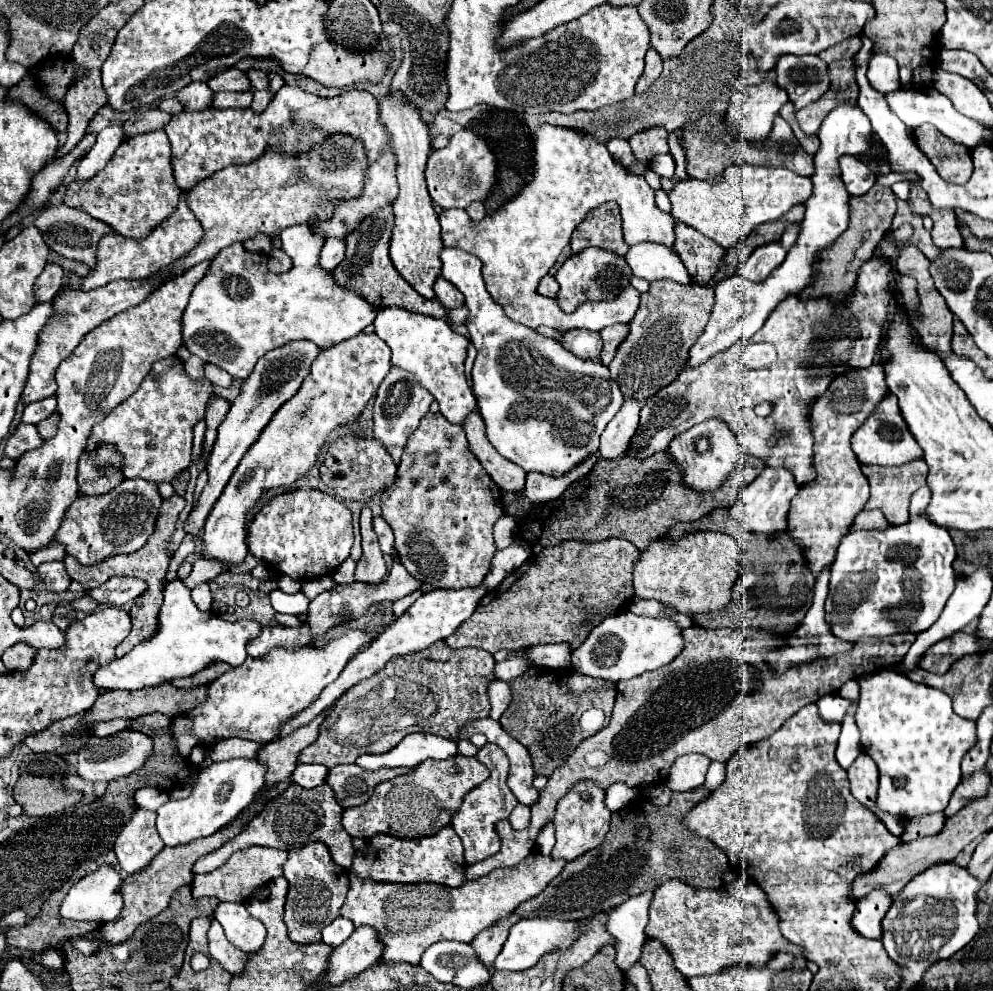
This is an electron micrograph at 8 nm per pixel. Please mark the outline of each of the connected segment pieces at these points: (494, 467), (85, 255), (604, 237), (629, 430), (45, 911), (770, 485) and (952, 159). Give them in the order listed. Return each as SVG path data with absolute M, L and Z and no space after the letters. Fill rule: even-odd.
M479 410L469 414L463 428L465 428L467 440L469 440L471 452L477 456L477 460L487 470L487 474L495 480L495 484L501 490L507 490L507 492L521 492L523 486L525 486L525 476L527 474L517 464L503 458L491 446L491 442L485 436L485 422L483 422Z
M65 204L45 208L35 218L35 226L41 230L43 240L45 240L45 244L51 250L63 254L65 258L79 260L79 262L87 264L89 266L89 272L93 272L95 270L95 264L97 264L97 246L99 246L99 240L105 238L105 236L115 234L115 230L109 224L105 224L101 220L95 220L93 216L89 216L81 208L71 208L71 206L65 206Z
M605 202L599 208L591 210L587 218L575 228L571 238L571 250L581 252L589 246L599 246L605 250L613 250L621 256L627 254L629 244L623 240L621 214L619 206L613 202Z
M625 398L621 410L615 414L615 418L607 424L607 428L601 434L601 446L599 446L601 458L613 460L623 456L631 436L637 430L639 410L641 410L641 404L637 400Z
M63 884L59 890L51 894L51 898L43 904L41 912L23 928L7 930L7 944L17 948L29 948L35 952L53 948L59 940L67 936L81 936L99 928L97 922L75 922L63 920L59 914L59 906L69 890L69 884Z
M765 466L763 472L743 488L739 500L731 506L731 516L737 518L745 530L749 532L759 532L763 536L775 536L777 532L787 528L787 512L789 512L789 502L797 494L799 486L787 468L771 468Z
M931 124L913 128L911 134L917 140L917 146L939 168L939 174L943 180L951 184L965 184L967 178L971 178L971 172L973 172L971 150L955 146L955 142L943 138L943 134L939 132L935 134Z

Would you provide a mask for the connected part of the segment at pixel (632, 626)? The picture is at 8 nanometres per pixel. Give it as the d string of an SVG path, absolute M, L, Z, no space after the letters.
M623 612L607 616L601 624L597 624L589 632L587 640L573 652L573 670L579 670L581 674L587 676L611 678L619 682L669 664L681 650L683 650L681 630L675 626L673 620L647 618Z

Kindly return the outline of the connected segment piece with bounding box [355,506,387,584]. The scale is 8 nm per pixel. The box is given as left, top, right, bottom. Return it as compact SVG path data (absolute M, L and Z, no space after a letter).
M365 506L361 510L361 538L363 538L363 556L357 562L357 570L355 570L355 580L359 582L381 582L383 576L387 574L387 566L383 560L383 554L379 550L379 542L377 536L373 532L373 524L371 524L373 516L371 510Z

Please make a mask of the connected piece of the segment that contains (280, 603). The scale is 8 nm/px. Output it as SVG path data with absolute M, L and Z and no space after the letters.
M273 590L269 594L271 606L281 614L295 614L299 618L307 618L309 610L309 598L299 590L297 594L285 594L281 590Z

